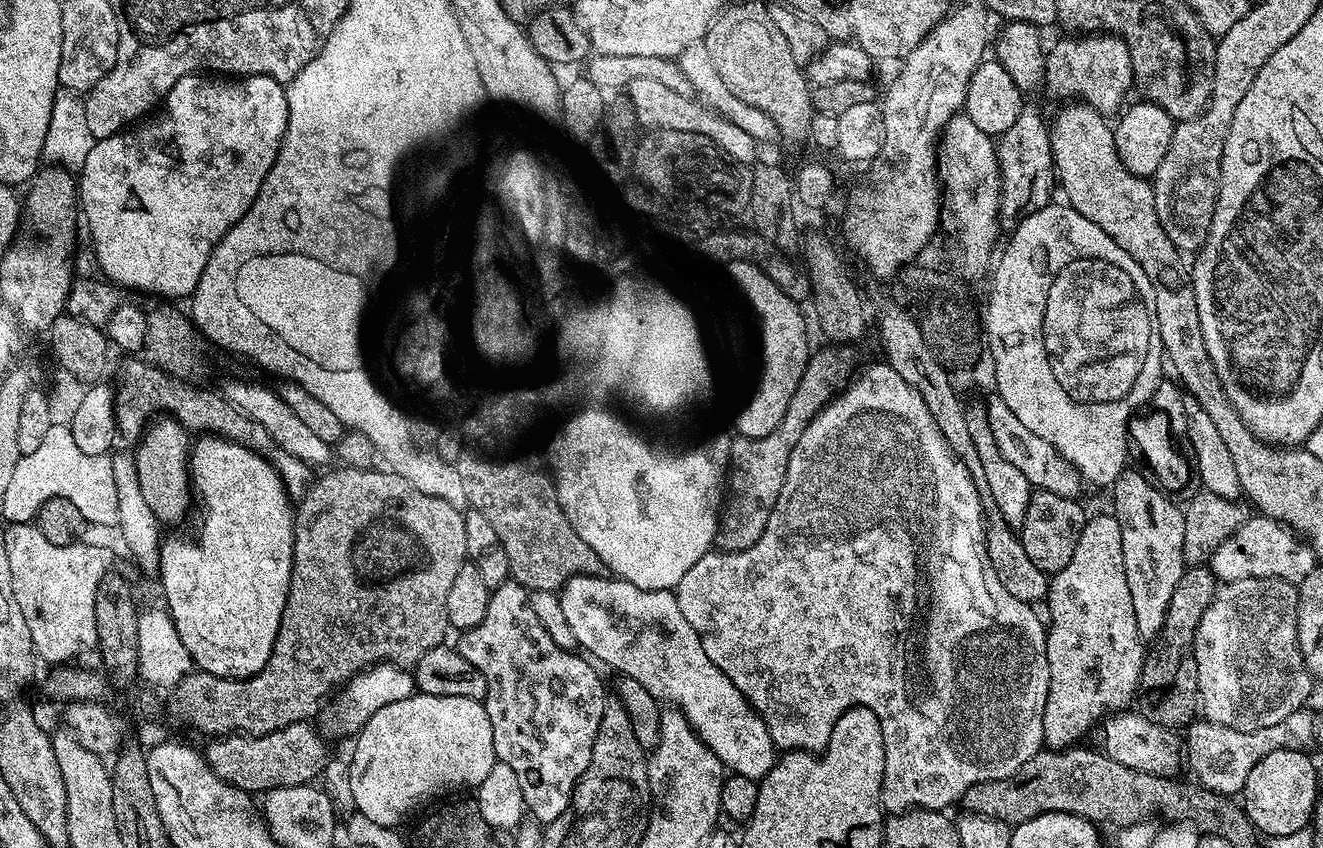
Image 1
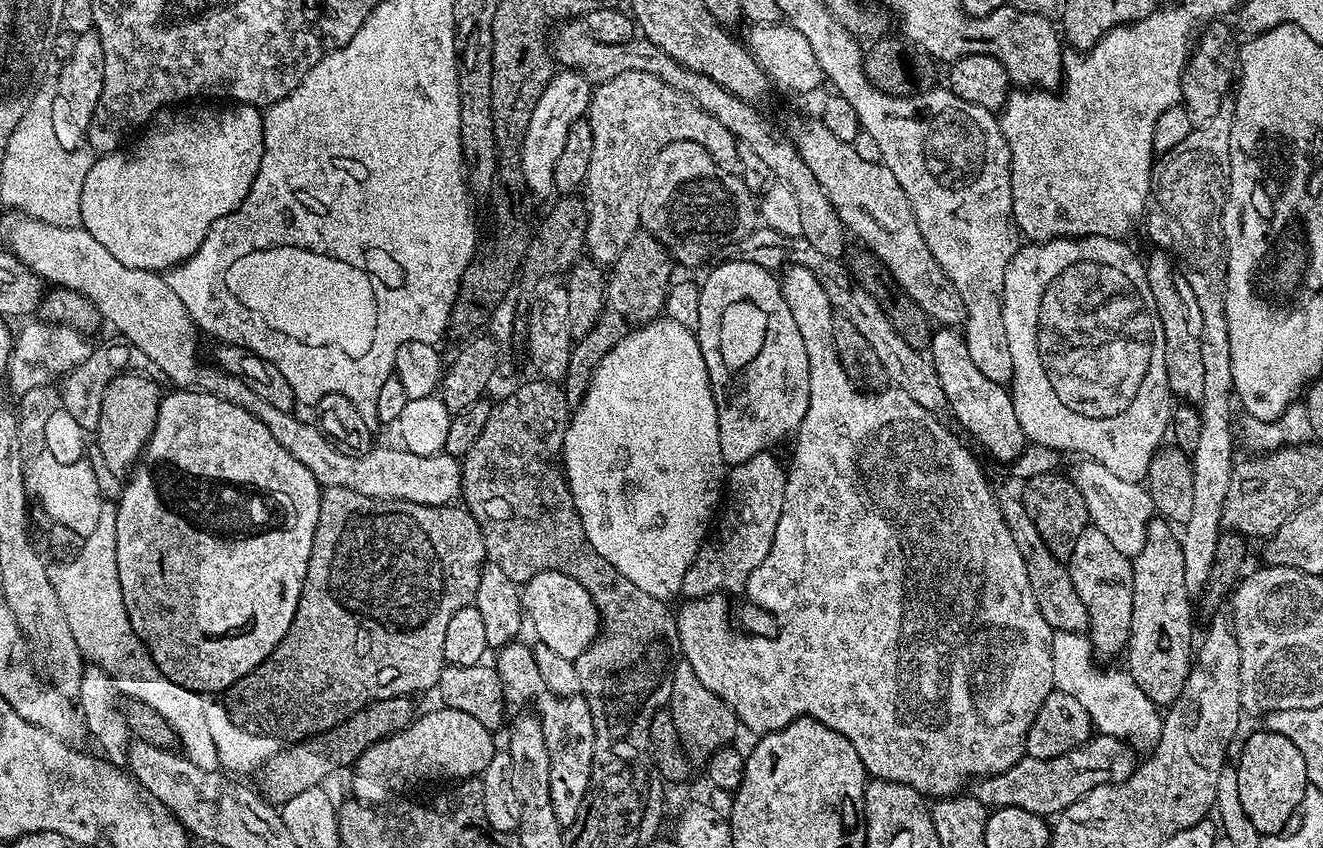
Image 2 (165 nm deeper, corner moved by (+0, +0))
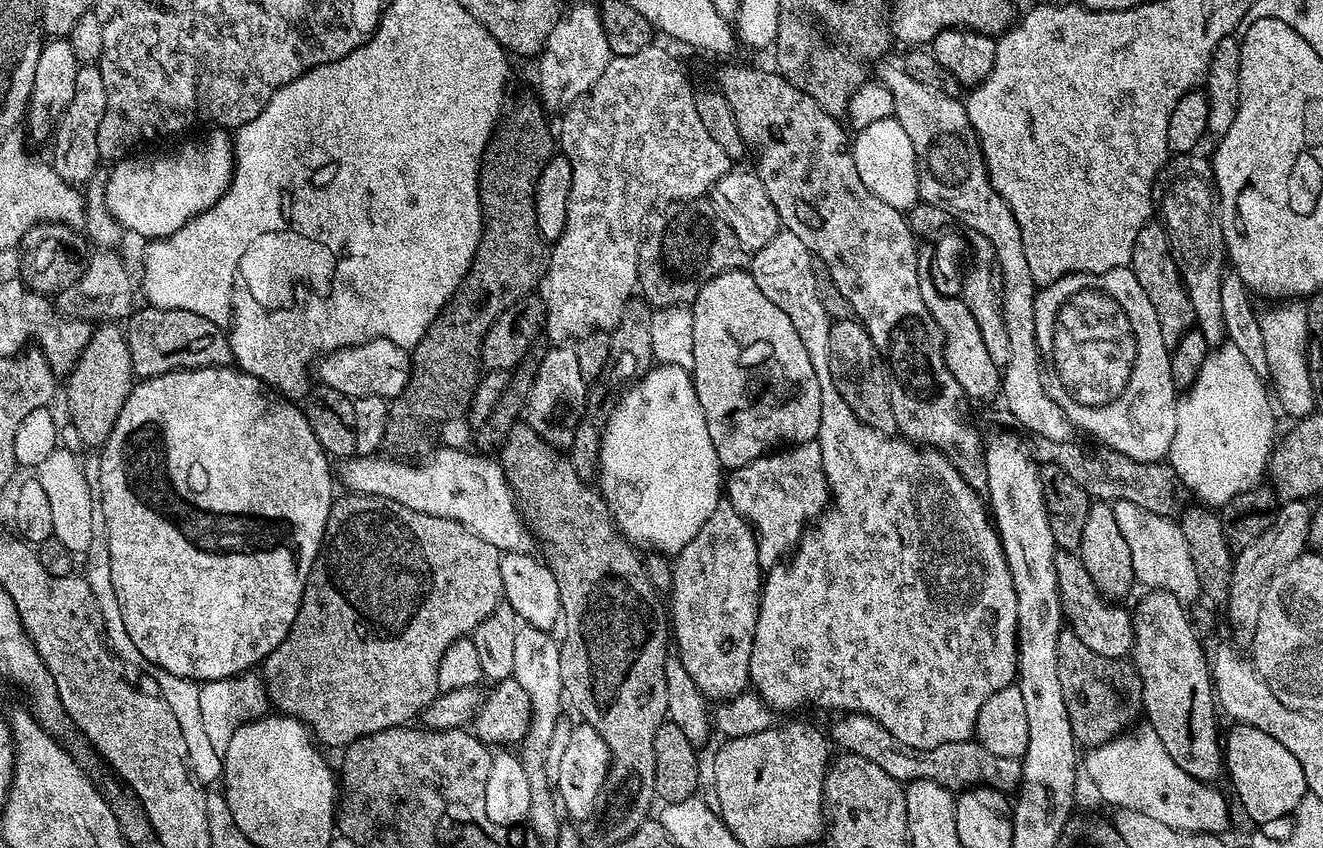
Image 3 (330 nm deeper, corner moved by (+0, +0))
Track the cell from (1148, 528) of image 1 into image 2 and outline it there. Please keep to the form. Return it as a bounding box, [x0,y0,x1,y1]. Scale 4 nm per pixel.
[1126,518,1194,706]

